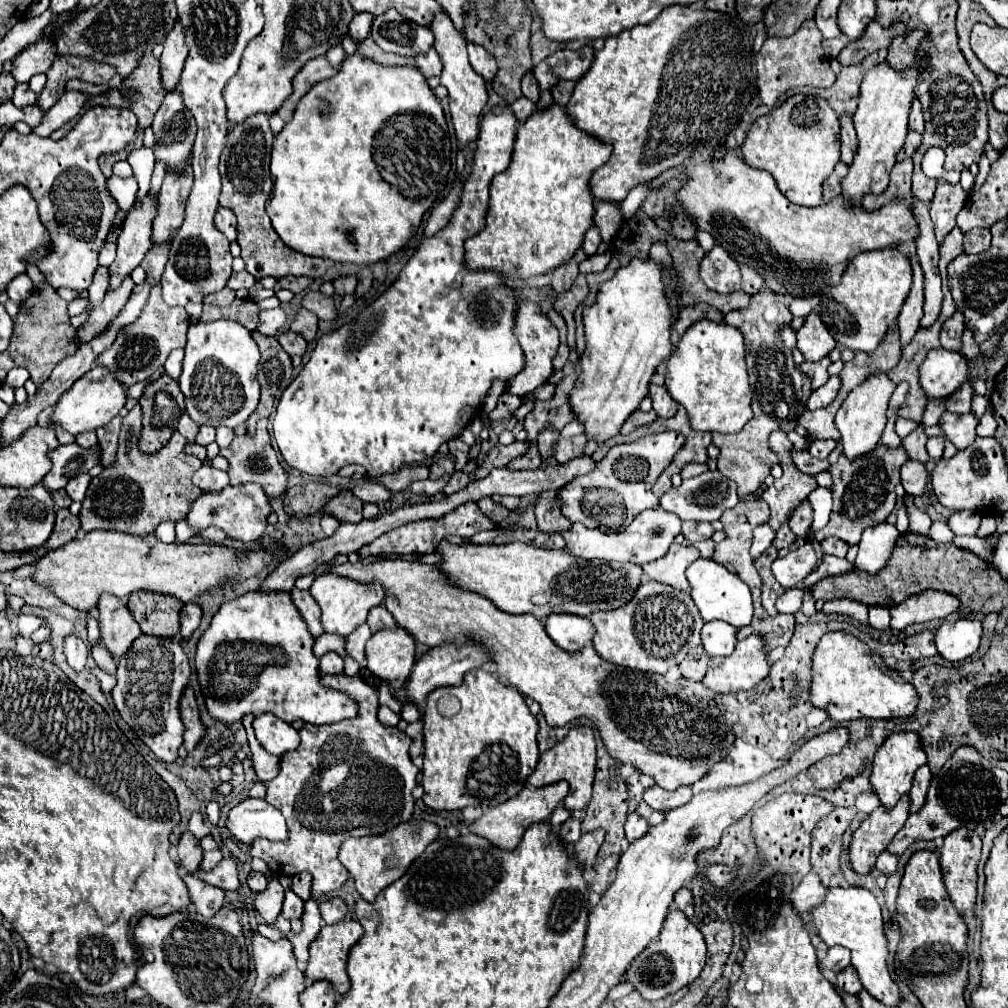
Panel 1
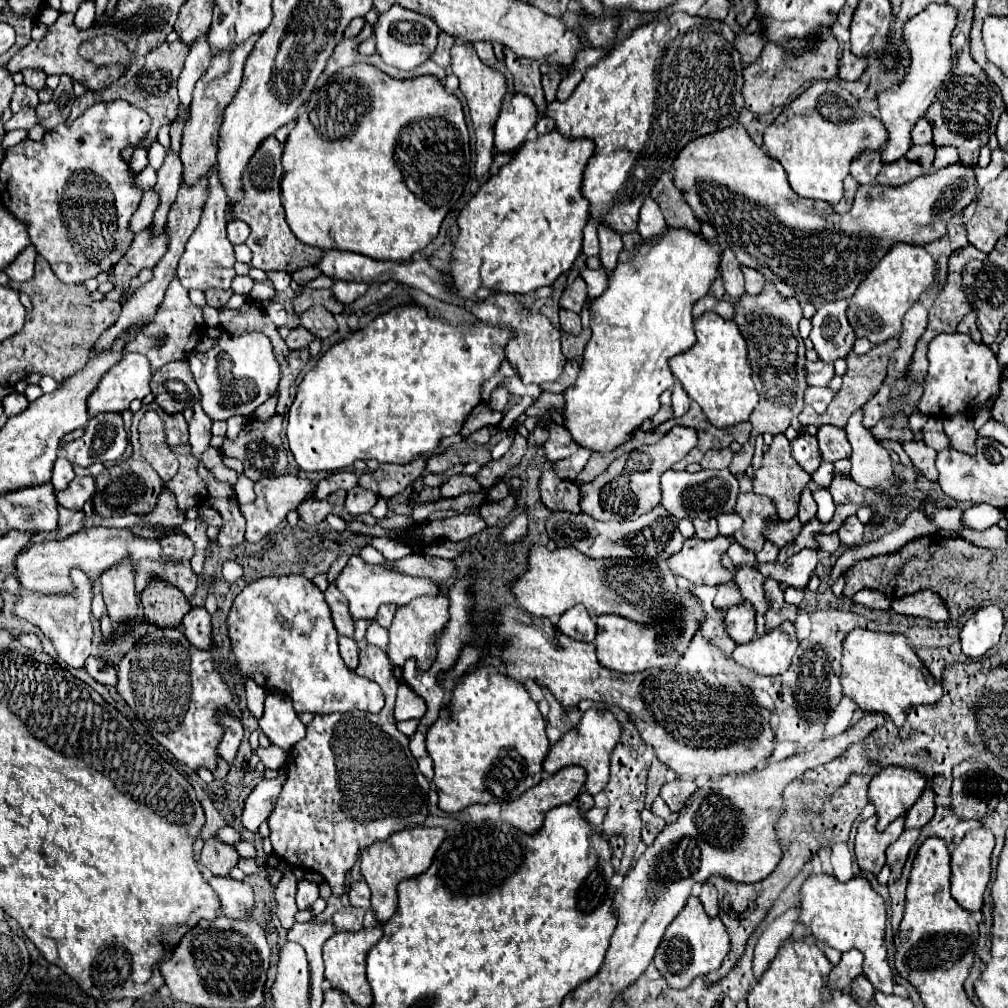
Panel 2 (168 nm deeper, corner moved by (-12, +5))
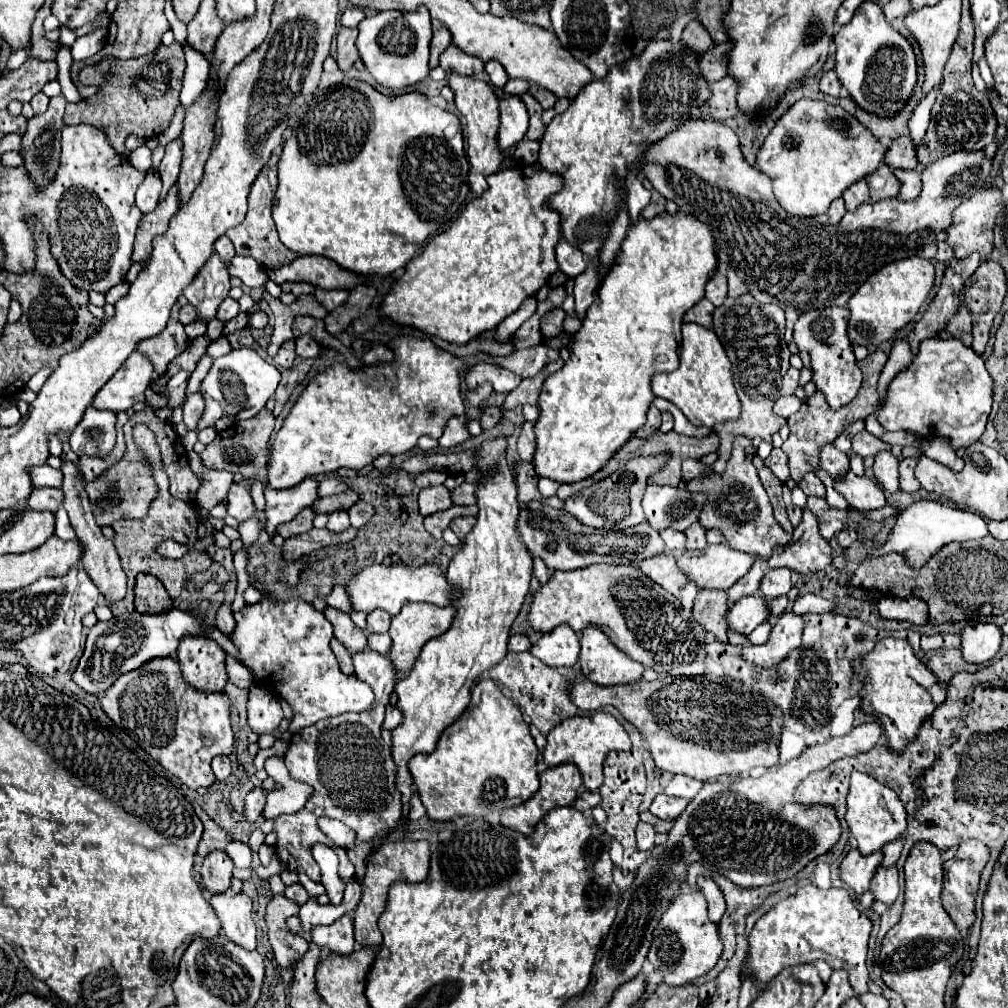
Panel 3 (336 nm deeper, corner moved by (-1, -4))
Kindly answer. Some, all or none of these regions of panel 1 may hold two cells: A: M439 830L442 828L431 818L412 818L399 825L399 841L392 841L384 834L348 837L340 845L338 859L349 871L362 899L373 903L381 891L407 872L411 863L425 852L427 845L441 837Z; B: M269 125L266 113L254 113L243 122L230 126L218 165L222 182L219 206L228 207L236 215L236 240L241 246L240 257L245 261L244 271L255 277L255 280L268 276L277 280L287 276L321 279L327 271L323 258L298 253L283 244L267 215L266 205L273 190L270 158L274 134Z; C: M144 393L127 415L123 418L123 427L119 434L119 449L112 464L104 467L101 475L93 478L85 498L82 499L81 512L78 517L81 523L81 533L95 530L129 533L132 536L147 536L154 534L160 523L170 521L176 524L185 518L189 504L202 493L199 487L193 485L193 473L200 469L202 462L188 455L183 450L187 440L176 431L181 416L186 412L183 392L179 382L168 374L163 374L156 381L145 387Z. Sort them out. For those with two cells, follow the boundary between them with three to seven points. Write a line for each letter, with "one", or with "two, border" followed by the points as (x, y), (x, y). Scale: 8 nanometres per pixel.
A: one
B: one
C: two, border (139, 403), (141, 428), (136, 445), (141, 452), (156, 452), (176, 431)

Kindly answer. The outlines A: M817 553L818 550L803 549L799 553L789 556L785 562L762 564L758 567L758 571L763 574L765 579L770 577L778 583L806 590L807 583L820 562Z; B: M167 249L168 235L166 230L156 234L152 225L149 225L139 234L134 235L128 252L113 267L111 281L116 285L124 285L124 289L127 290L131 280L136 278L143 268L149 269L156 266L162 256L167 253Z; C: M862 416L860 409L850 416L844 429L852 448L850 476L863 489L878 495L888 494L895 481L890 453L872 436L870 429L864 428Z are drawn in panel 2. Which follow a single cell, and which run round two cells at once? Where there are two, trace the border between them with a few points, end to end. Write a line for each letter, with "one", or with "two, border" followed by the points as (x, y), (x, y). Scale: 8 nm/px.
A: one
B: one
C: one

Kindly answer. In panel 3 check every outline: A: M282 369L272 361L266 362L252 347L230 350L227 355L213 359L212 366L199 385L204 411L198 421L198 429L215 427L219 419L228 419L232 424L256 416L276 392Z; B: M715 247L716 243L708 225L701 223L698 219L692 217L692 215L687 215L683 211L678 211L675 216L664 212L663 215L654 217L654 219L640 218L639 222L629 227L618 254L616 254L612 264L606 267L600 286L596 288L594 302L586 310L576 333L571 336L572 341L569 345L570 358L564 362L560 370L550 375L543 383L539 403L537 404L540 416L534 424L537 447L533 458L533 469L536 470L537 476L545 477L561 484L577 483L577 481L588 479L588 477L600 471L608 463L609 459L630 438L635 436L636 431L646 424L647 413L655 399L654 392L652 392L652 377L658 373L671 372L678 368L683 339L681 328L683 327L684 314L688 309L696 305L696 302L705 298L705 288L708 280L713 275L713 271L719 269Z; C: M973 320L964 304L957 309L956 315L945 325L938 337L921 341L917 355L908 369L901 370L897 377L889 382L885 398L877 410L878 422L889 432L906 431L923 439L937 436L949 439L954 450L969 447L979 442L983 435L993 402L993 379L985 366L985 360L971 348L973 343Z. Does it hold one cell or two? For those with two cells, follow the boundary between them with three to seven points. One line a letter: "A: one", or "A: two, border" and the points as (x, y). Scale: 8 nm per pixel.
A: one
B: one
C: two, border (939, 336), (958, 338), (970, 347)

